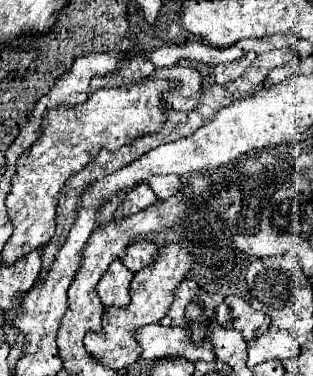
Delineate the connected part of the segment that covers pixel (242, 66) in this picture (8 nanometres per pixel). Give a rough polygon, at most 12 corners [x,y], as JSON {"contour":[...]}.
{"contour":[[245,53],[241,59],[215,67],[215,81],[225,85],[245,73],[257,55]]}

